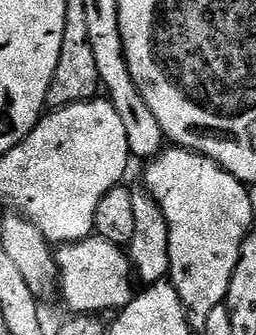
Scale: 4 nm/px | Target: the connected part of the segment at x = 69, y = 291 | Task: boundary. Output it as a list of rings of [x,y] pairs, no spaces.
[[[90,235],[84,241],[62,244],[55,256],[59,270],[59,297],[65,300],[70,314],[101,315],[104,309],[120,311],[133,300],[135,281],[131,276],[130,256],[122,246]]]

